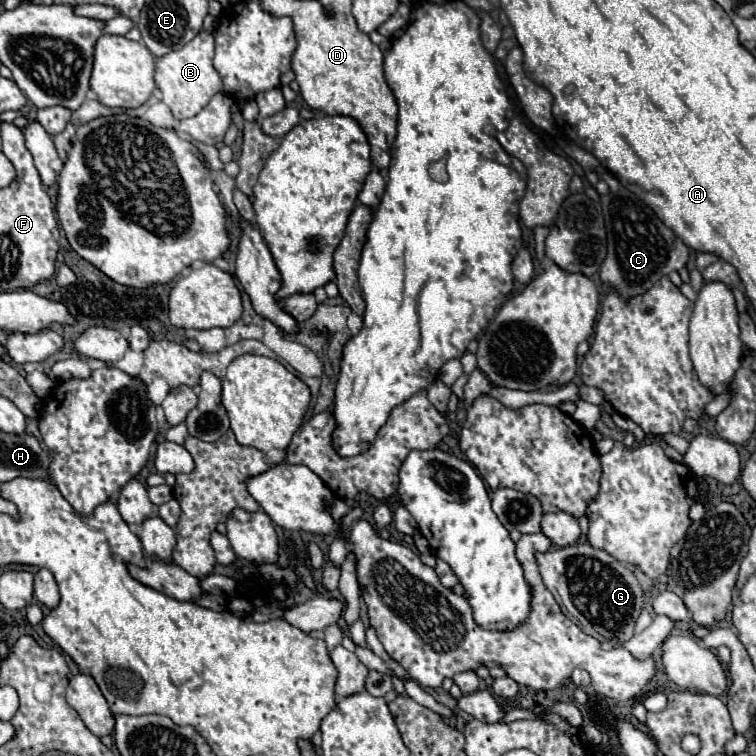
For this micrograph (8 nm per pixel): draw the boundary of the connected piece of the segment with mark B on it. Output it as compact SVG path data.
M204 29L182 49L156 59L154 81L156 87L162 91L162 101L170 107L176 119L186 119L196 115L198 111L202 111L202 107L206 107L206 103L216 93L222 91L222 79L216 73L212 59L214 59L214 35Z

